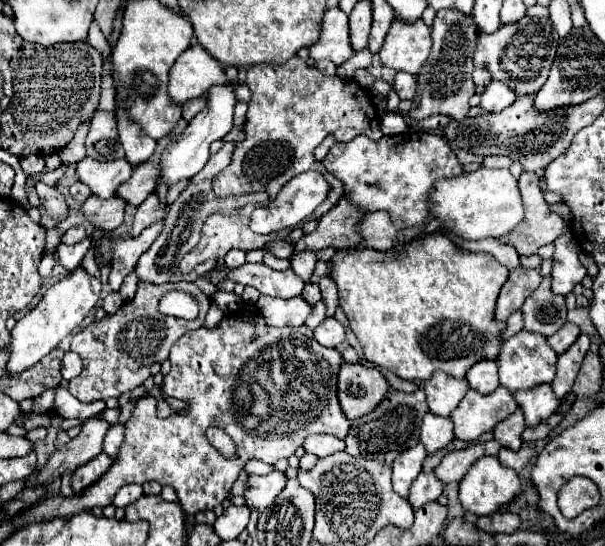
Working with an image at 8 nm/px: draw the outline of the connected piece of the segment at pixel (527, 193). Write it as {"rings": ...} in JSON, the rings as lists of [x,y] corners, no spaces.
{"rings":[[[524,171],[518,179],[518,185],[526,207],[526,217],[508,235],[508,245],[512,245],[518,255],[532,255],[538,247],[554,243],[556,237],[566,233],[568,223],[564,223],[556,213],[550,213],[535,173]]]}

